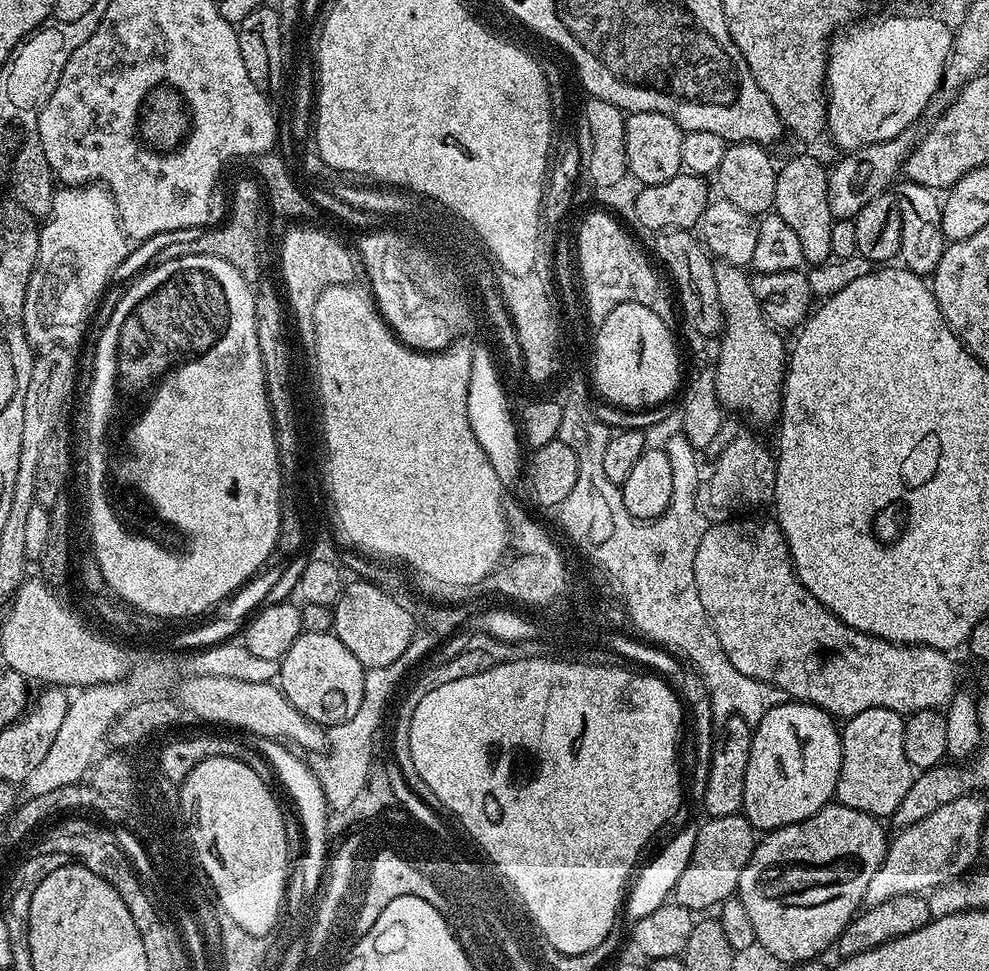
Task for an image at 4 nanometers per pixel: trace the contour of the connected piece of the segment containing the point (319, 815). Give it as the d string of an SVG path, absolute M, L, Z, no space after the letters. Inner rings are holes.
M252 736L250 746L260 756L264 756L270 762L270 766L276 772L278 784L288 791L290 799L296 803L296 812L300 815L300 824L304 827L304 865L300 868L300 880L304 883L305 891L310 892L314 887L322 884L326 876L326 857L328 850L328 816L330 809L319 778L311 767L307 768L291 747L285 746L279 740L267 740L265 736Z

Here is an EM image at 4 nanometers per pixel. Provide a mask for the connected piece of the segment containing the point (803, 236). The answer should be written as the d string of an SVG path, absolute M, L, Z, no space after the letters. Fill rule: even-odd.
M796 156L779 165L776 177L778 186L774 186L772 203L775 215L780 216L790 230L794 230L802 246L805 265L826 263L832 256L830 230L834 219L828 201L828 168L812 156Z

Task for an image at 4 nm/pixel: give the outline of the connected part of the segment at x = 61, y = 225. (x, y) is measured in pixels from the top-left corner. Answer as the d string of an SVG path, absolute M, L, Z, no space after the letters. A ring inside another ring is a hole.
M103 184L55 189L52 209L40 228L38 262L26 286L24 329L33 349L76 346L104 287L113 283L115 271L129 251L130 237L120 224L112 193Z

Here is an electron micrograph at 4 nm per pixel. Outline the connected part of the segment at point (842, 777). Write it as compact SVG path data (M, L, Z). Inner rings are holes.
M871 708L862 710L862 714L854 714L847 717L843 725L840 745L842 746L842 766L836 783L835 799L847 808L853 808L859 812L865 812L867 816L877 818L891 817L894 810L906 798L906 790L910 790L914 779L912 763L906 758L906 746L904 745L904 721L905 717L894 710L885 708Z

